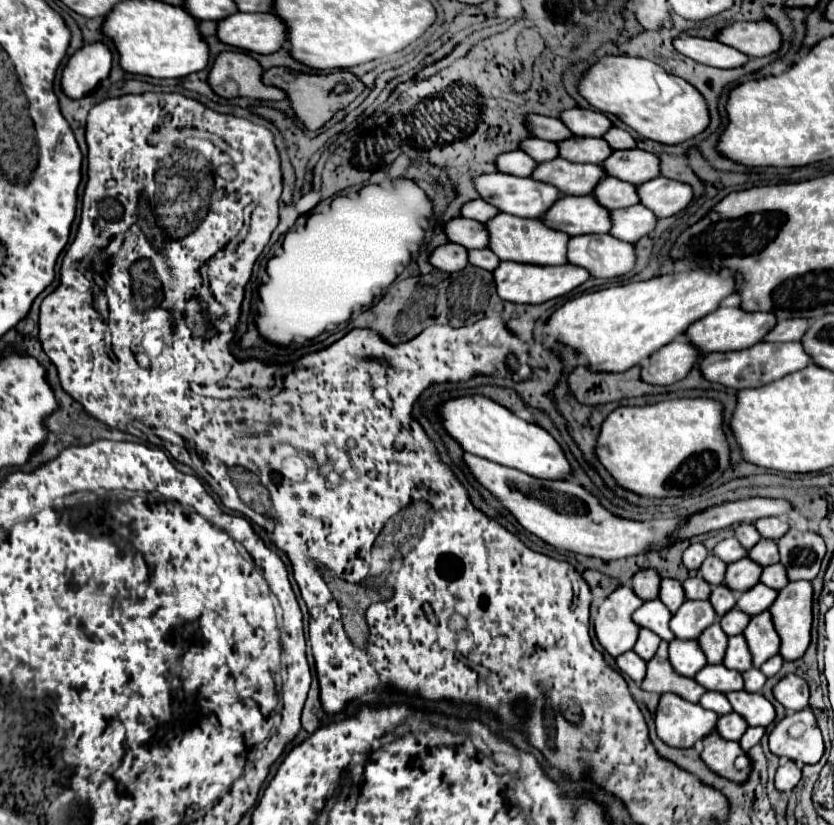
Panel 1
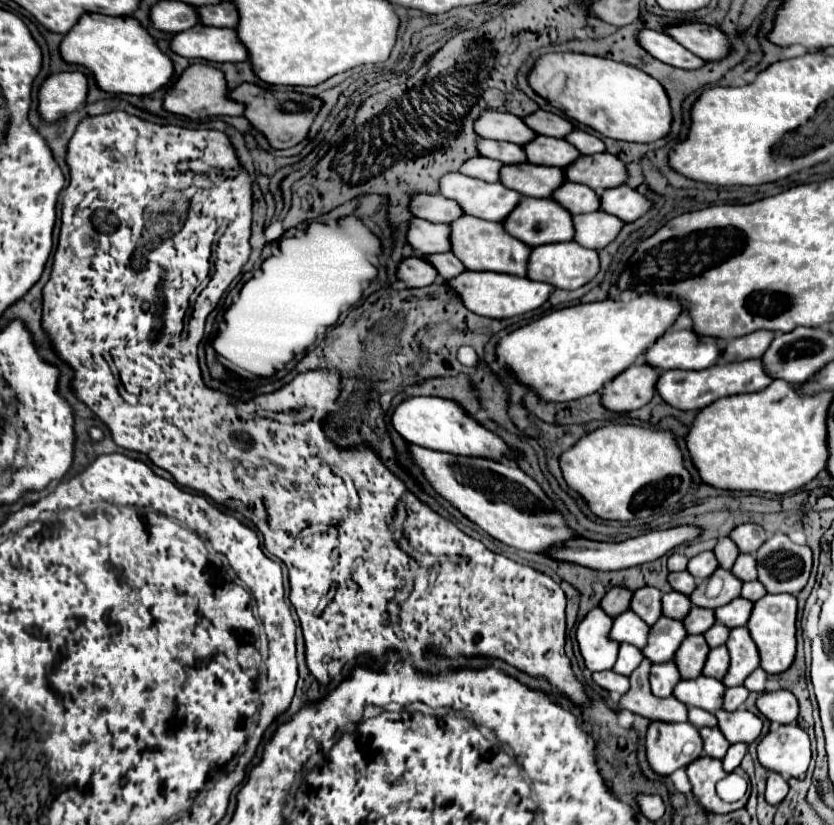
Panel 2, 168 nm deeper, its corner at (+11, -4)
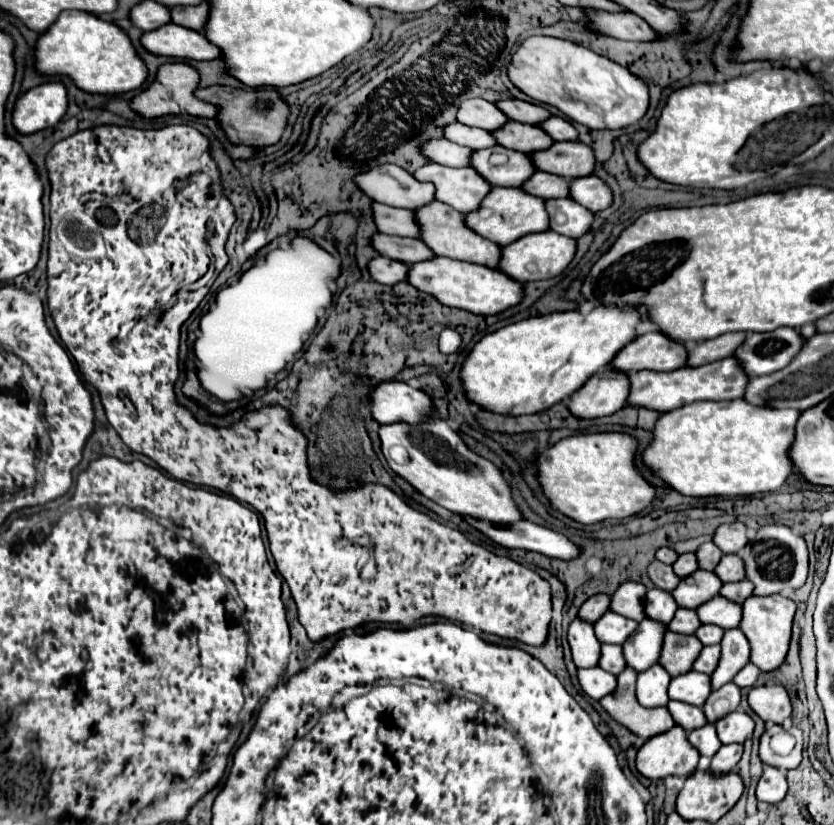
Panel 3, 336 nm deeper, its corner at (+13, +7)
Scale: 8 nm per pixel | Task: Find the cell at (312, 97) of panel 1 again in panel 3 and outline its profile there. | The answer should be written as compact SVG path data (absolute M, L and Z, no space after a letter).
M213 85L207 89L197 89L197 97L221 107L217 119L223 123L223 129L227 131L231 143L243 143L243 145L253 145L253 147L275 145L281 139L281 135L287 127L287 119L291 115L289 105L285 103L283 95L275 87L257 87L251 91L249 89L233 91L227 85Z

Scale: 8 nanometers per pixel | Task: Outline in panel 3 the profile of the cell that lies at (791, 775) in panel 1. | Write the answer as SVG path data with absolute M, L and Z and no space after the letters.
M763 765L763 775L757 783L757 799L765 803L777 803L787 793L787 779L785 773L777 767Z

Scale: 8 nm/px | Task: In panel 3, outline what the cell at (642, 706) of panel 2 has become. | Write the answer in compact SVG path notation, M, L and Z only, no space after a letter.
M625 667L625 671L617 677L617 689L605 695L599 703L603 709L629 731L637 733L641 739L649 739L649 735L657 735L675 725L667 707L643 707L637 701L635 693L637 671L633 667Z

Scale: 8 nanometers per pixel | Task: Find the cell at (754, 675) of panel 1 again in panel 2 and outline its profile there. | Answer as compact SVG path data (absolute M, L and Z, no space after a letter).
M735 686L735 688L729 688L727 692L725 692L725 698L723 698L723 710L727 710L727 712L735 712L735 710L739 710L741 706L743 706L743 702L747 700L747 690L745 690L745 686Z

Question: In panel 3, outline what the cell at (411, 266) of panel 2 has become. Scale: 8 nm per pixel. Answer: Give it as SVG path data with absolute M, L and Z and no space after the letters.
M377 255L369 263L369 271L371 271L373 281L383 283L383 285L395 285L395 283L401 283L401 281L407 279L409 265L401 263L401 261L395 261L395 259L387 259L387 257Z

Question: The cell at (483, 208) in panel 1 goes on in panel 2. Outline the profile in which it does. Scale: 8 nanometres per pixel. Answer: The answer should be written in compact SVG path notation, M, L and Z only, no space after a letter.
M413 194L411 202L409 202L409 210L415 218L419 216L429 222L433 222L433 218L440 218L441 222L445 222L445 224L463 216L459 204L443 198L441 194Z

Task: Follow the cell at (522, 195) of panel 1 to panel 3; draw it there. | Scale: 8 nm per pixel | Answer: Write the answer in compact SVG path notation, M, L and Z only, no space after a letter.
M427 163L415 171L415 179L431 181L437 187L437 201L449 203L461 213L471 213L481 207L481 201L489 195L491 185L473 167L445 167L439 163Z

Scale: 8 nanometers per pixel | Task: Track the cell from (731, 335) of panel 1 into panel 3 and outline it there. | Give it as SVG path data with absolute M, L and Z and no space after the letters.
M663 331L645 333L633 343L625 345L613 359L613 367L621 367L621 371L639 371L639 369L651 369L651 371L673 371L677 367L683 367L687 363L687 349L683 343L667 337Z

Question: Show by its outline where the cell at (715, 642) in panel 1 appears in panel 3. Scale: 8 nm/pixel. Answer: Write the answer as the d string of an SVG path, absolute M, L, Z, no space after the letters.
M667 631L659 663L669 671L671 677L677 677L693 669L693 663L699 657L701 649L703 645L695 635L681 635Z

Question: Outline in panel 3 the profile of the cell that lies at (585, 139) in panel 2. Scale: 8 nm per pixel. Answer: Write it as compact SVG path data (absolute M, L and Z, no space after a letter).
M549 117L545 123L541 123L539 127L543 127L555 141L577 141L579 133L577 129L563 117Z

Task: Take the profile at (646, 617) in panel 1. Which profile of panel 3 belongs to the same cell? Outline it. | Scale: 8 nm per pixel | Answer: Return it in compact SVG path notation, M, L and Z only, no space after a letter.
M607 611L599 621L595 621L595 635L601 643L623 645L625 639L637 629L637 621L627 619L615 611Z

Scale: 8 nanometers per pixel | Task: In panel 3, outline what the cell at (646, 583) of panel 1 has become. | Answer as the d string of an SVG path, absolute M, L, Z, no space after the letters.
M597 593L593 597L589 597L581 609L579 609L579 617L585 619L585 621L591 621L595 623L601 615L605 615L609 611L609 601L611 601L611 595L607 593Z

